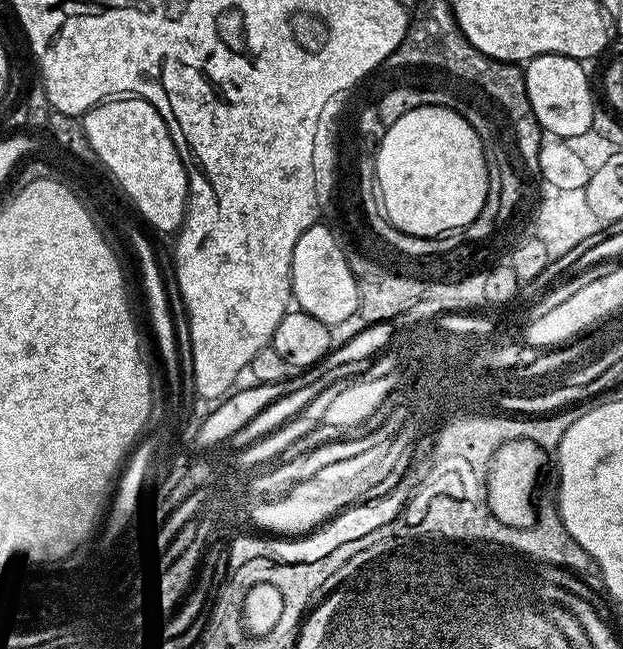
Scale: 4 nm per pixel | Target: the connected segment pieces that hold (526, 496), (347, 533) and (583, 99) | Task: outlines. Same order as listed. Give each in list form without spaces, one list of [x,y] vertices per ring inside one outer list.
[[[531,437],[511,440],[499,447],[492,459],[489,460],[488,471],[485,473],[485,484],[487,486],[487,494],[484,497],[485,503],[489,509],[491,517],[503,527],[507,528],[526,528],[534,523],[535,505],[531,502],[532,486],[538,474],[538,468],[543,464],[547,451],[538,446]]]
[[[411,467],[405,472],[405,476],[389,493],[382,497],[368,498],[363,504],[354,504],[345,507],[335,513],[327,522],[320,525],[319,528],[302,536],[295,538],[276,538],[276,548],[272,548],[271,561],[276,563],[296,563],[296,562],[319,562],[326,552],[332,551],[337,544],[344,543],[344,540],[363,537],[377,524],[383,524],[383,519],[388,516],[394,518],[397,510],[406,507],[412,498],[412,493],[420,486],[422,479],[421,473],[416,473],[417,469]]]
[[[536,56],[527,61],[524,68],[526,90],[530,98],[530,106],[534,106],[534,114],[545,133],[556,138],[573,138],[572,136],[588,136],[592,131],[592,84],[588,81],[588,72],[581,61],[569,56]]]

